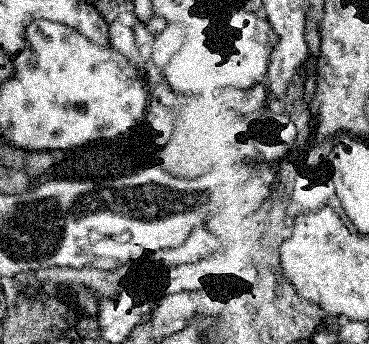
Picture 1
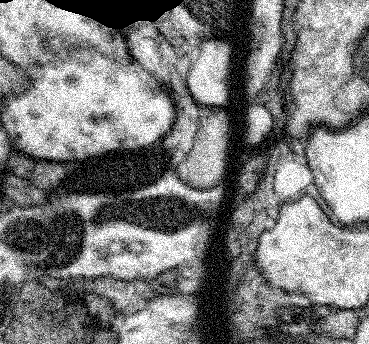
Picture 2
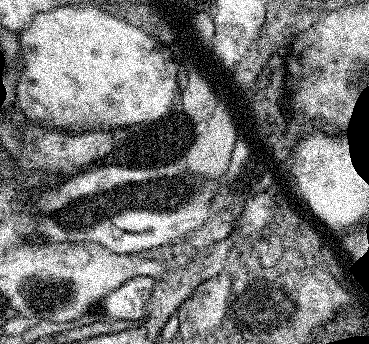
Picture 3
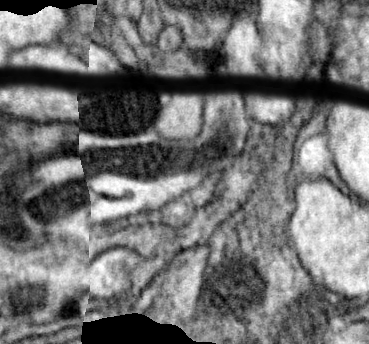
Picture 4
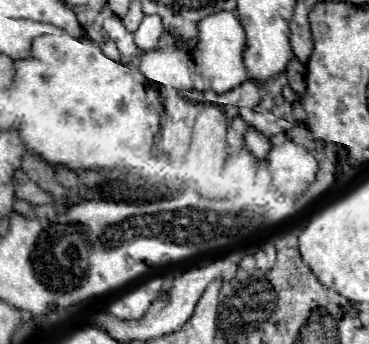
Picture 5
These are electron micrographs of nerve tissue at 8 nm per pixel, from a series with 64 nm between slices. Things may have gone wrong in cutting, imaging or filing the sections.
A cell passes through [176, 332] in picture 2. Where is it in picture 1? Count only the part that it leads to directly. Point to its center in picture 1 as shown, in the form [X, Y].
[117, 317]

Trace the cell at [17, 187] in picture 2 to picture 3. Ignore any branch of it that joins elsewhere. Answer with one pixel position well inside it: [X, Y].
[10, 135]

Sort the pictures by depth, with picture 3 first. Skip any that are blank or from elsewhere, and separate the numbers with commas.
3, 4, 5, 1, 2

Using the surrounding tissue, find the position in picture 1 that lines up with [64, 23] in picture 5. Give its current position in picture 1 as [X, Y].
[83, 22]

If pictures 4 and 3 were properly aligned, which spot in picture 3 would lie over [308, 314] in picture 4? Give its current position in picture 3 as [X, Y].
[346, 332]

